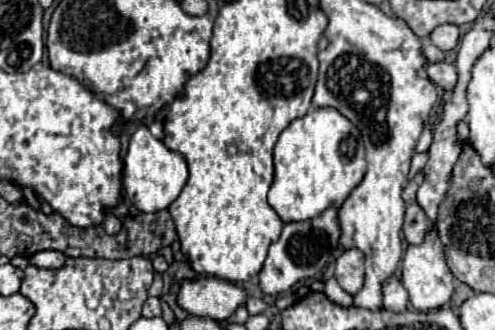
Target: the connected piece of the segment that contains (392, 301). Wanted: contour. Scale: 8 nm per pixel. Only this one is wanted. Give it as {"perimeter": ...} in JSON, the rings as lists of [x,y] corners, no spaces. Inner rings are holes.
{"perimeter":[[[392,276],[386,284],[384,284],[384,308],[390,312],[404,312],[408,308],[408,292],[404,290],[404,286],[400,284],[400,280],[396,276]]]}

